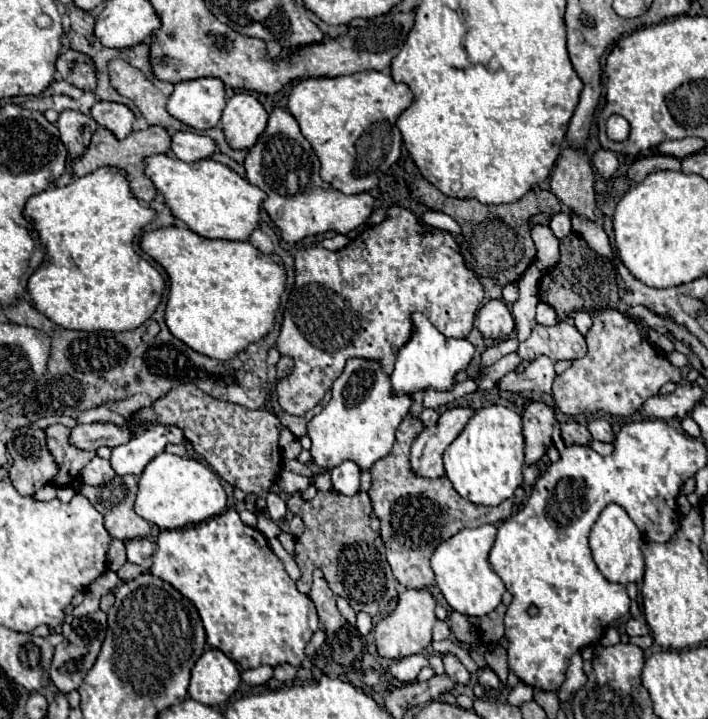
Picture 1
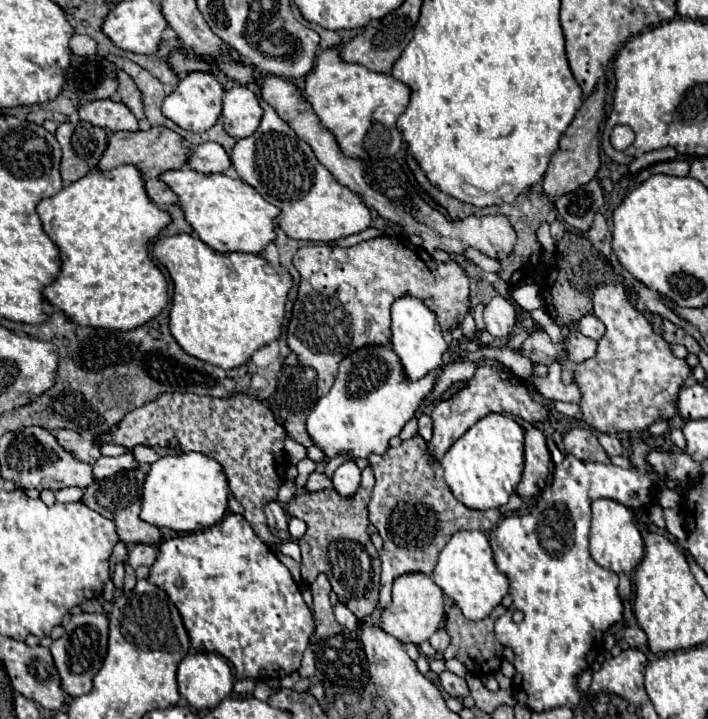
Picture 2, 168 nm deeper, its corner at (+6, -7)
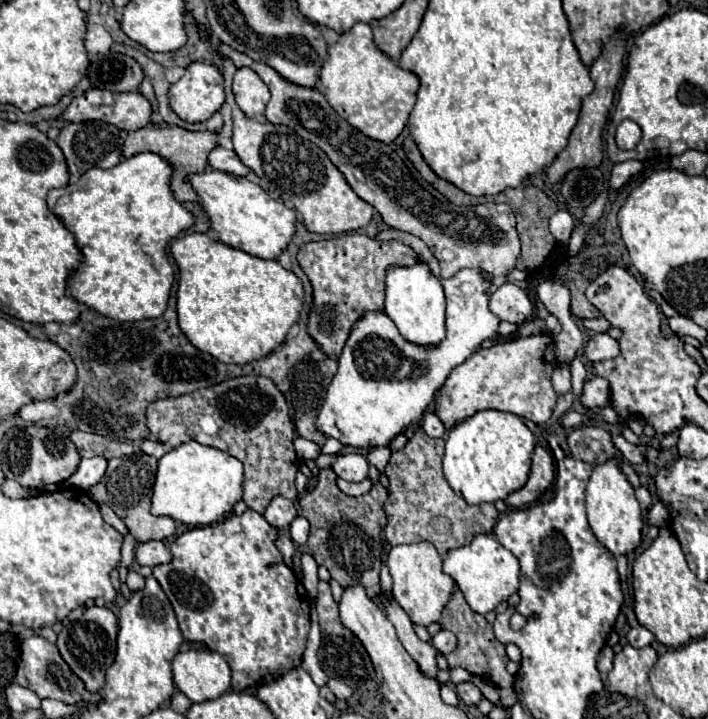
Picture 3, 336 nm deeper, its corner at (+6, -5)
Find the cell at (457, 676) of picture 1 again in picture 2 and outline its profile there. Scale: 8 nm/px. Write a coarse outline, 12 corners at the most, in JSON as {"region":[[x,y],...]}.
{"region":[[448,672],[440,674],[444,690],[454,698],[470,694],[466,680]]}

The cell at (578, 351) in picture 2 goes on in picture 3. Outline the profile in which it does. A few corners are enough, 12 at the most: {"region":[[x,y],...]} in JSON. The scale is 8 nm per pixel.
{"region":[[597,333],[585,346],[592,362],[610,360],[618,354],[616,340]]}

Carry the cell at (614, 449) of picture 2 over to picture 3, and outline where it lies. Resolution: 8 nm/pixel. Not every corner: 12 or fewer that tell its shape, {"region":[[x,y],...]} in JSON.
{"region":[[622,434],[612,436],[614,448],[630,464],[644,460],[638,446],[626,442]]}

